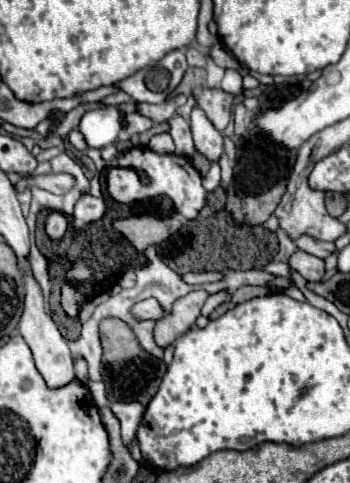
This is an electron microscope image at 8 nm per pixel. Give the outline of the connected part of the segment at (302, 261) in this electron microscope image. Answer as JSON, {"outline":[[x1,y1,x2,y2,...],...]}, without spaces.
{"outline":[[297,251,289,257,289,265,291,269,295,269,299,275,303,275,307,281,311,283,317,283,321,281,323,273,325,273,325,263,323,259,315,257,315,255,309,255,305,251]]}

